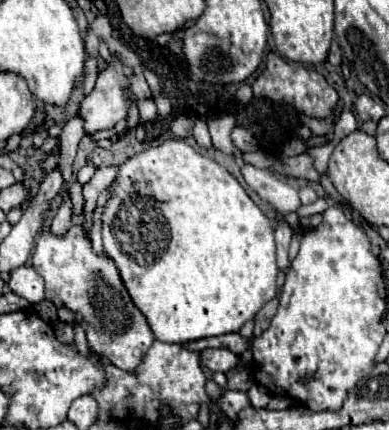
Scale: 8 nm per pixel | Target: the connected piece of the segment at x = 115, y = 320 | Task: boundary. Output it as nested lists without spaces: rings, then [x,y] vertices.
[[[73,217],[67,235],[55,237],[43,231],[37,237],[33,267],[45,279],[45,297],[55,305],[63,305],[87,323],[89,349],[107,357],[115,367],[131,373],[139,367],[147,349],[153,343],[153,333],[143,313],[133,305],[115,263],[109,257],[97,257],[91,249],[91,239],[83,233],[83,217]]]

